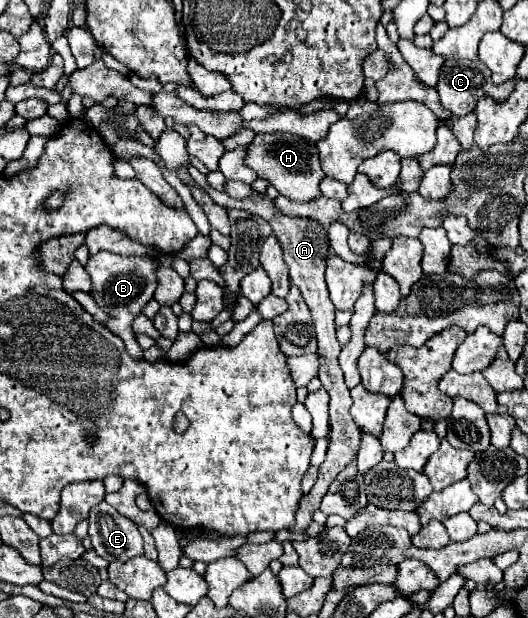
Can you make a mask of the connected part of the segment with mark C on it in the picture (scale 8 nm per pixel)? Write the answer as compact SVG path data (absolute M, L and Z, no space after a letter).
M446 60L444 66L440 68L440 80L438 80L438 94L442 106L452 114L452 116L466 116L474 112L478 100L482 96L492 96L494 100L504 100L512 92L512 80L500 86L494 86L490 80L488 68L480 60Z

